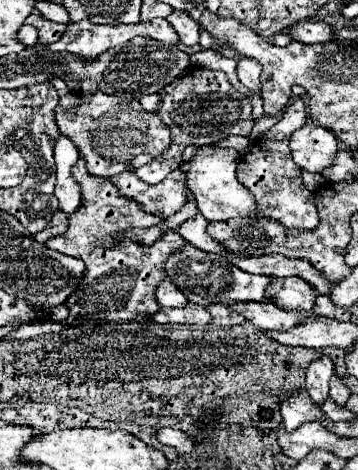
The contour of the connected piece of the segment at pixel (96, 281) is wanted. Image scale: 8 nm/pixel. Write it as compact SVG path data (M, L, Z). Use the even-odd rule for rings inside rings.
M84 158L76 162L72 174L82 186L82 206L78 212L70 214L70 226L66 234L46 242L48 248L82 258L86 264L78 290L74 290L74 294L64 302L64 306L70 306L70 318L88 318L90 314L96 314L96 318L120 322L148 320L150 314L160 310L154 290L158 282L166 280L166 258L170 258L174 250L180 250L188 242L182 240L174 230L166 230L166 234L154 242L154 246L138 246L138 242L130 242L130 236L122 238L122 234L130 232L132 228L150 228L162 224L162 218L144 212L138 202L122 198L110 180L92 176L86 170ZM104 240L112 240L112 246L104 248Z

